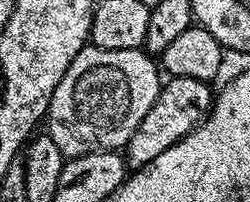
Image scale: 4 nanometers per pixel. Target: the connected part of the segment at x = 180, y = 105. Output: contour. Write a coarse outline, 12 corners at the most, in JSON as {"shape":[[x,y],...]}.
{"shape":[[170,77],[125,149],[153,162],[207,119],[206,80]]}

